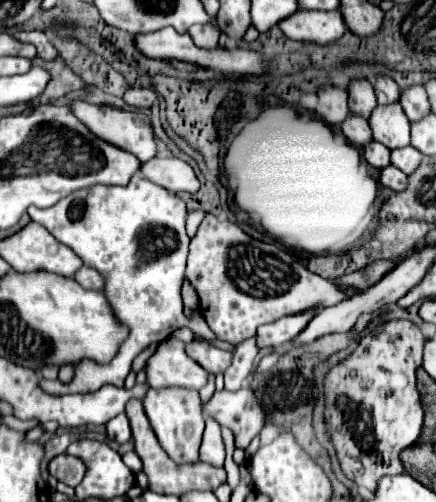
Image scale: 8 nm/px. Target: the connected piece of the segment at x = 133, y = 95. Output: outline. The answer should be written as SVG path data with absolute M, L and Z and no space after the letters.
M128 86L128 90L124 92L124 102L134 108L150 108L154 104L154 98L156 92L144 86Z

